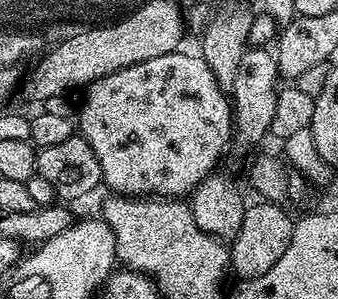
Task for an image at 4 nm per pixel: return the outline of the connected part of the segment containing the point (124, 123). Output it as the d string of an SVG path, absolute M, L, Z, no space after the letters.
M177 49L166 53L162 57L150 57L150 61L135 63L129 67L118 69L114 73L104 75L88 84L83 92L84 104L80 107L80 119L78 115L78 131L84 136L85 141L94 149L94 157L98 157L100 166L100 177L103 186L109 187L109 192L129 197L167 197L169 199L180 199L191 196L192 190L199 185L207 175L213 174L224 155L224 146L231 144L234 139L234 116L232 114L232 101L229 92L223 91L211 72L210 65L200 54L187 55L184 49Z

